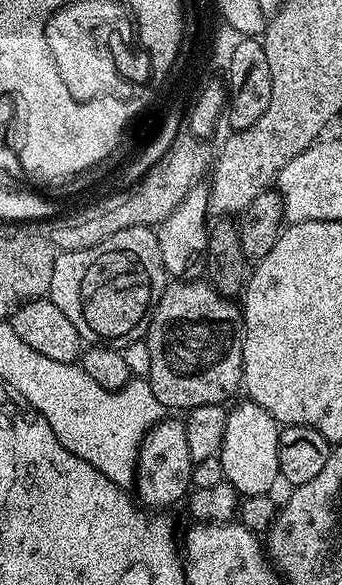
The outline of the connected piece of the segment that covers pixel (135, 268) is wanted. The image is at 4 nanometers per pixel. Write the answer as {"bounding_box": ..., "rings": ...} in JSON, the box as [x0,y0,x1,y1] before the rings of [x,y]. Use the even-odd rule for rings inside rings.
{"bounding_box":[47,225,166,347],"rings":[[[140,225],[123,227],[123,231],[115,231],[103,243],[83,251],[58,252],[47,297],[67,315],[86,342],[116,343],[124,347],[148,334],[153,308],[166,284],[157,234],[150,226]]]}

